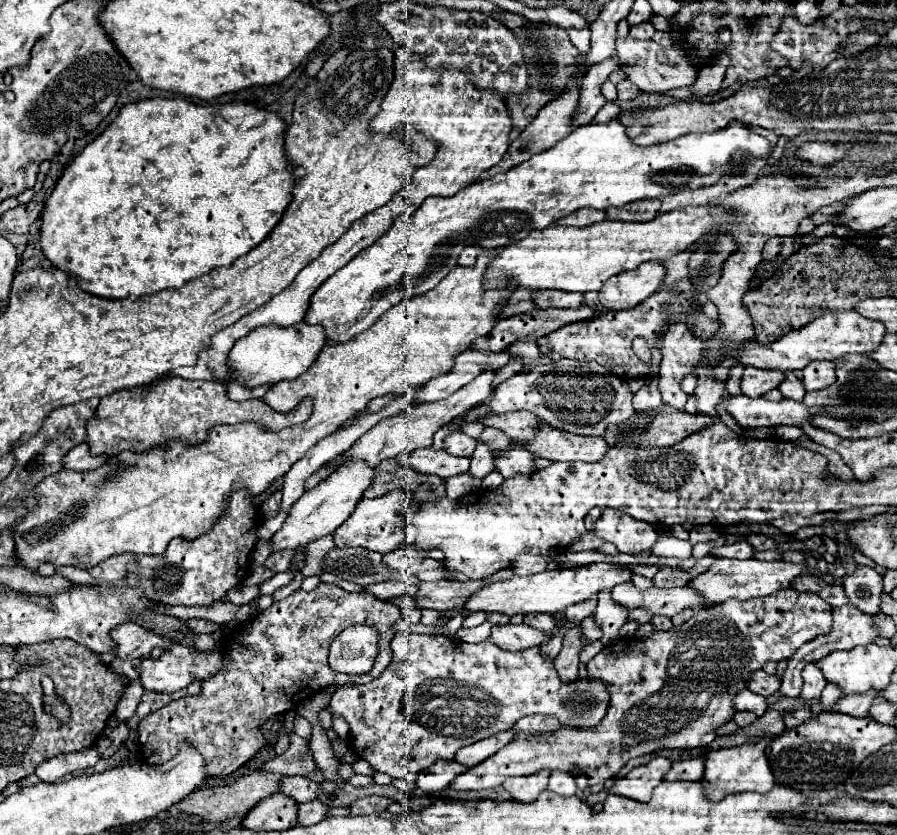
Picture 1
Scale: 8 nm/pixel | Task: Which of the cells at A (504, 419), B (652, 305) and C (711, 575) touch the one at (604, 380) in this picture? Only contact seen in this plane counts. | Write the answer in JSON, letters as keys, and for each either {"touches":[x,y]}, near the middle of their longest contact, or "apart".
{"A":{"touches":[510,412]},"B":{"touches":[596,363]},"C":"apart"}

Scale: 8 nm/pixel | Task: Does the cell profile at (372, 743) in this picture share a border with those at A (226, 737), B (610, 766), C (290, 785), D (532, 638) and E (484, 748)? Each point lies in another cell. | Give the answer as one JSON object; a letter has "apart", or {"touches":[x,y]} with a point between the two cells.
{"A":{"touches":[384,670]},"B":{"touches":[606,706]},"C":"apart","D":{"touches":[510,650]},"E":{"touches":[480,740]}}

